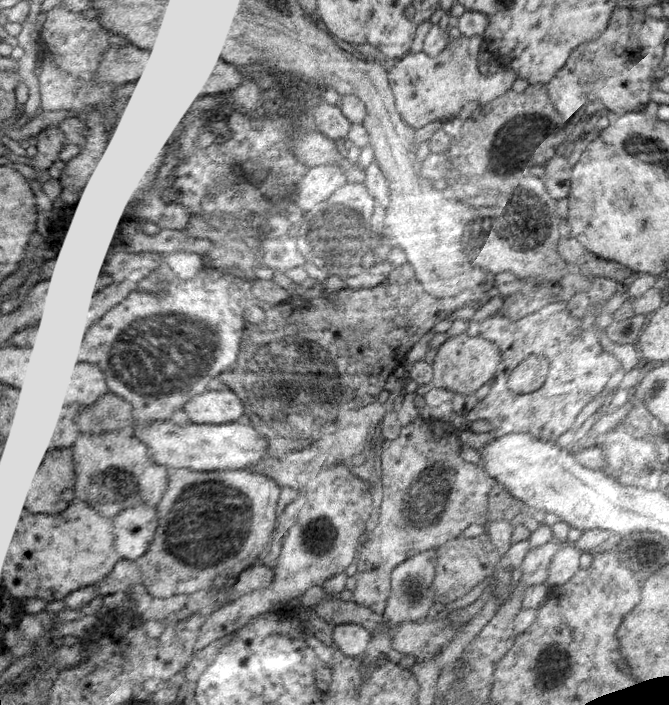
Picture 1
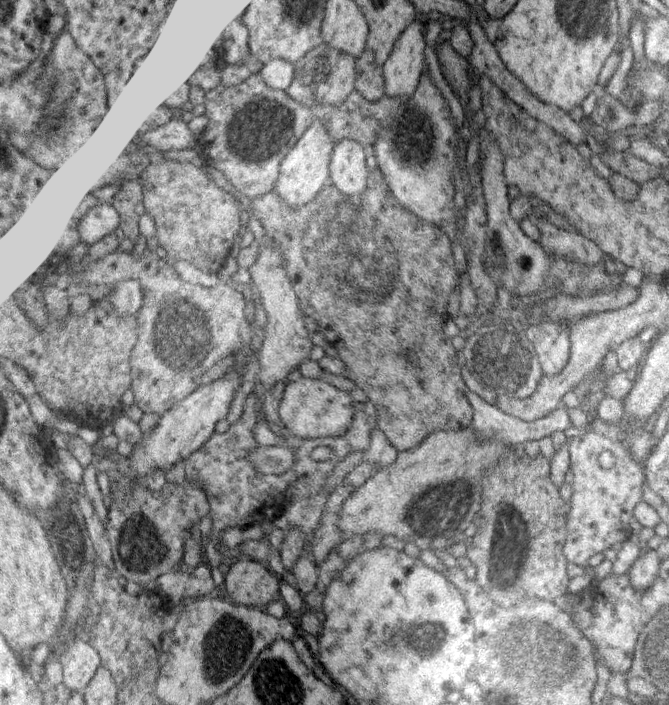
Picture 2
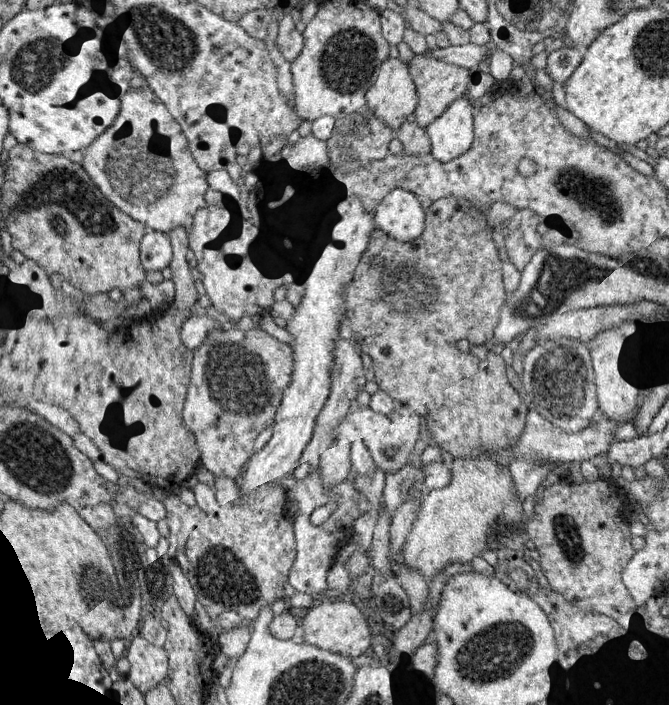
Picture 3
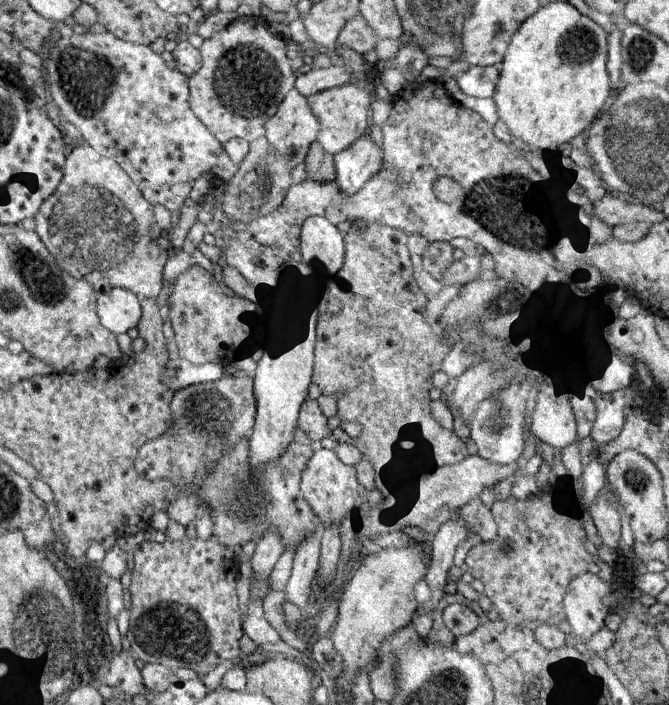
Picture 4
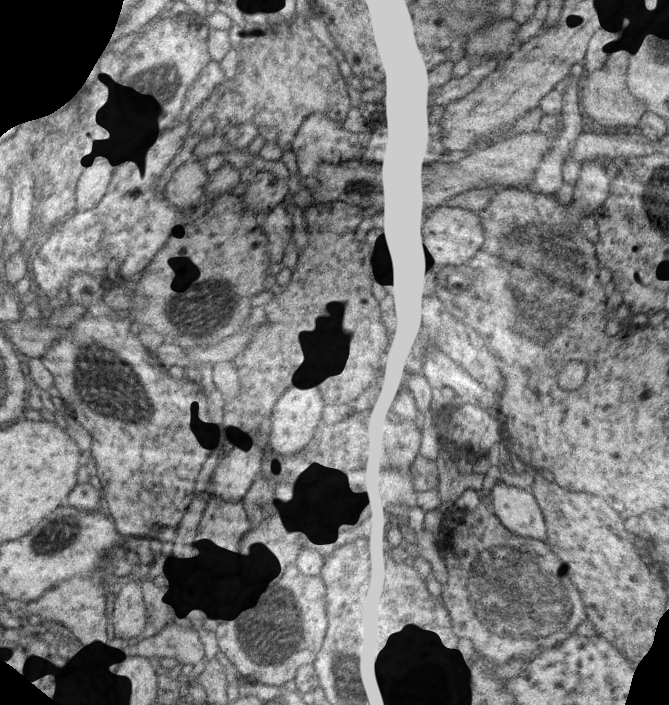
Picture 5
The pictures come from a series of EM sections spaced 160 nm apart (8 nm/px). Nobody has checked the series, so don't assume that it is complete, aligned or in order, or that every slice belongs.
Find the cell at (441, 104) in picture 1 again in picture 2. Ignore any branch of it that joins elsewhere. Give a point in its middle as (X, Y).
(602, 501)

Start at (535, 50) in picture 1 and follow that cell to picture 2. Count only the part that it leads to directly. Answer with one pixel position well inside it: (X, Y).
(612, 623)

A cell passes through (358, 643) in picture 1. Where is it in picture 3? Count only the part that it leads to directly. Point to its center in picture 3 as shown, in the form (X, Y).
(156, 250)

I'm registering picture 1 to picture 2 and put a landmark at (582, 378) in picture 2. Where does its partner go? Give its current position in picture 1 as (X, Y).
(337, 148)

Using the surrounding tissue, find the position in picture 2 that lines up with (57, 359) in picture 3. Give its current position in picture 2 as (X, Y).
(4, 318)

